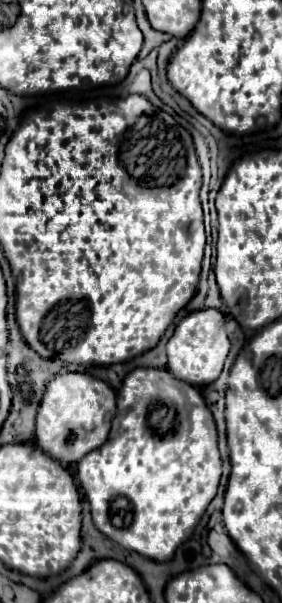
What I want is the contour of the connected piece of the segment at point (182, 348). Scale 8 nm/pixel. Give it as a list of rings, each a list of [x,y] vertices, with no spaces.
[[[214,308],[190,312],[176,326],[172,338],[166,344],[166,352],[168,352],[168,370],[176,378],[194,386],[206,386],[214,382],[220,376],[224,360],[230,352],[230,340],[224,328],[224,314]]]

